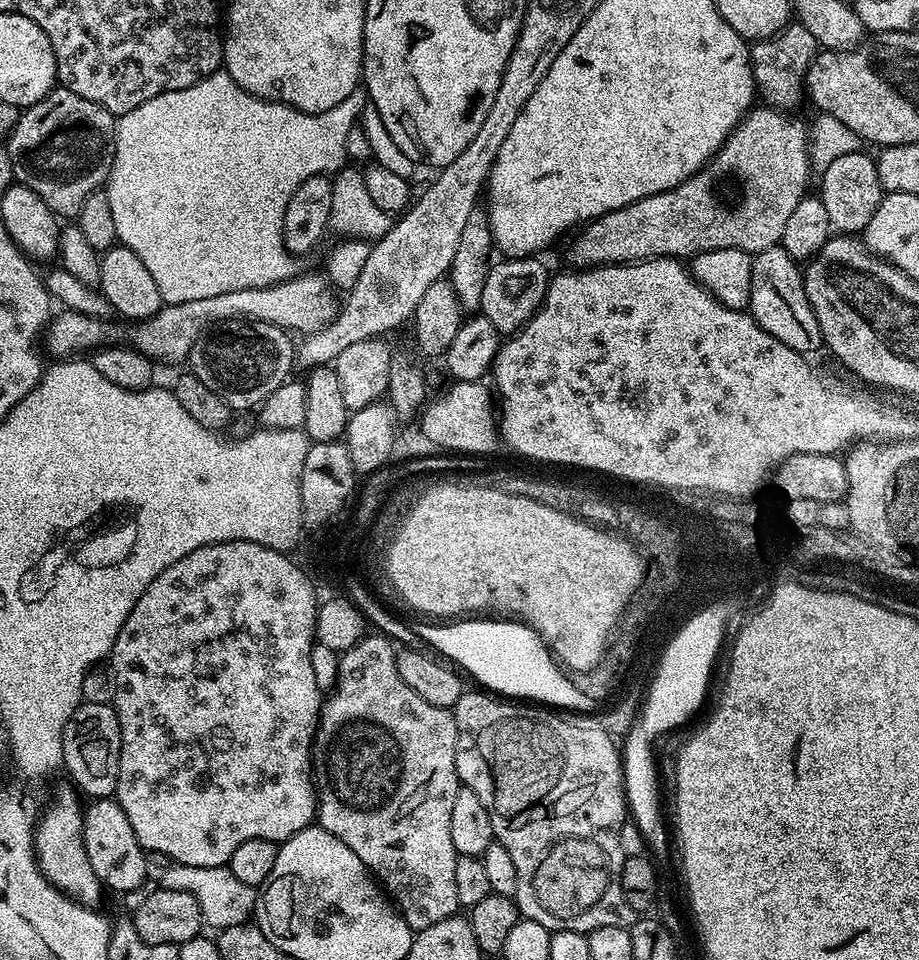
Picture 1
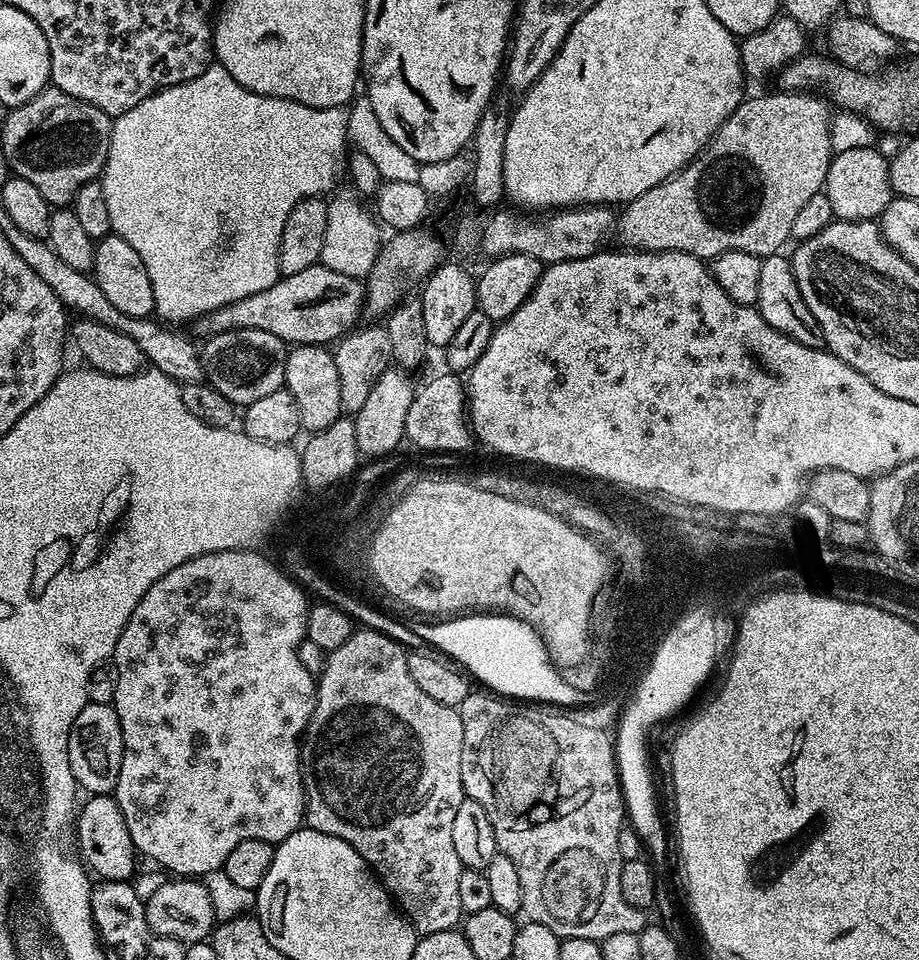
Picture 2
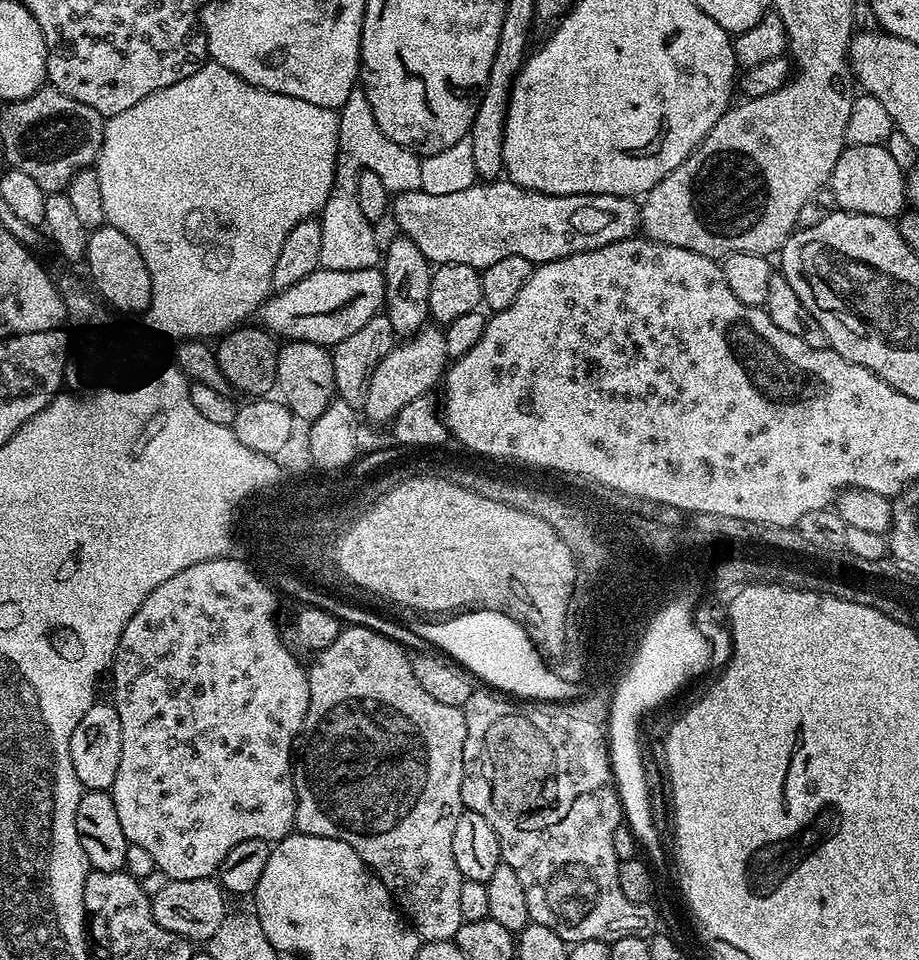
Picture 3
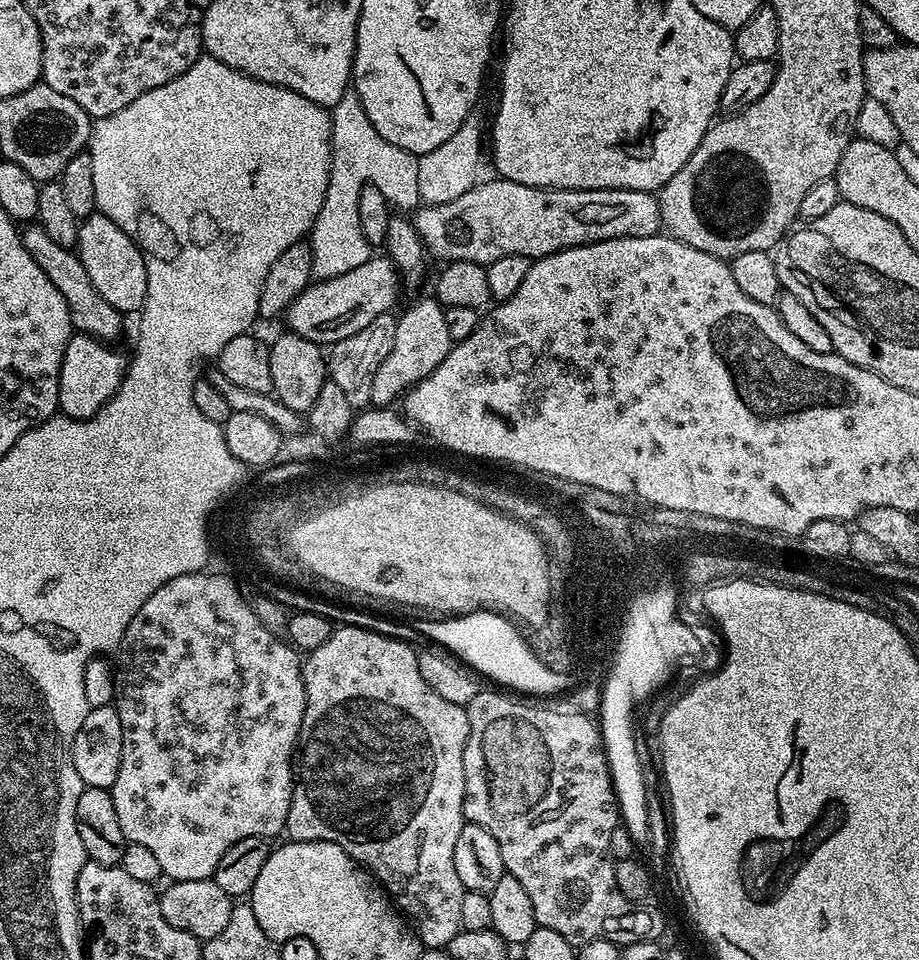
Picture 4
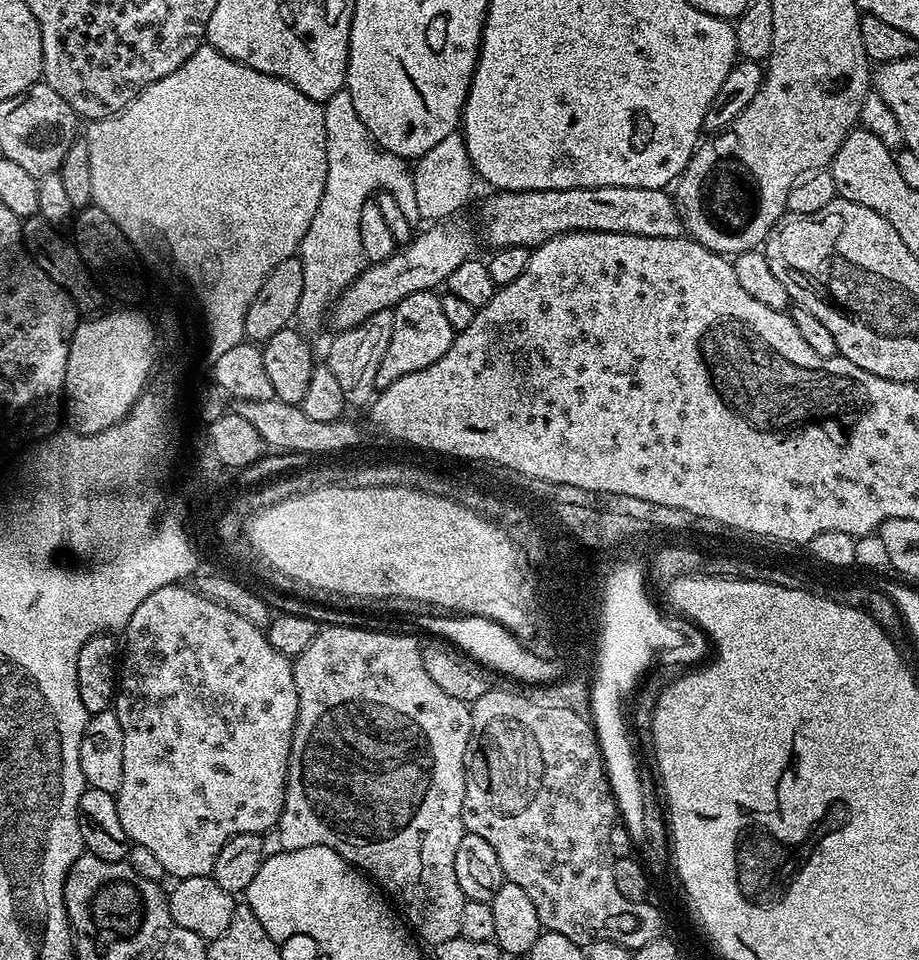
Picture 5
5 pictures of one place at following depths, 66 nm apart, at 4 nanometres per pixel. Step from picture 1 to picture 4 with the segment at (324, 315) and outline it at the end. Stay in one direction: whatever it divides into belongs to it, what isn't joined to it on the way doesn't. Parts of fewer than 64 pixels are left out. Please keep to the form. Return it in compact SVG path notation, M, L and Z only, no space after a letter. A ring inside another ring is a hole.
M369 255L368 260L362 262L362 266L354 266L354 270L346 270L346 274L338 274L329 280L316 280L309 284L306 290L302 290L302 294L294 298L287 310L287 331L297 332L302 338L310 338L310 342L321 346L342 342L342 338L350 338L350 334L358 334L358 330L370 326L370 322L374 322L378 314L392 312L396 299L400 296L400 284L402 285L402 277L387 255ZM323 292L332 292L332 297L324 304L329 316L316 316L314 309L300 308Z

